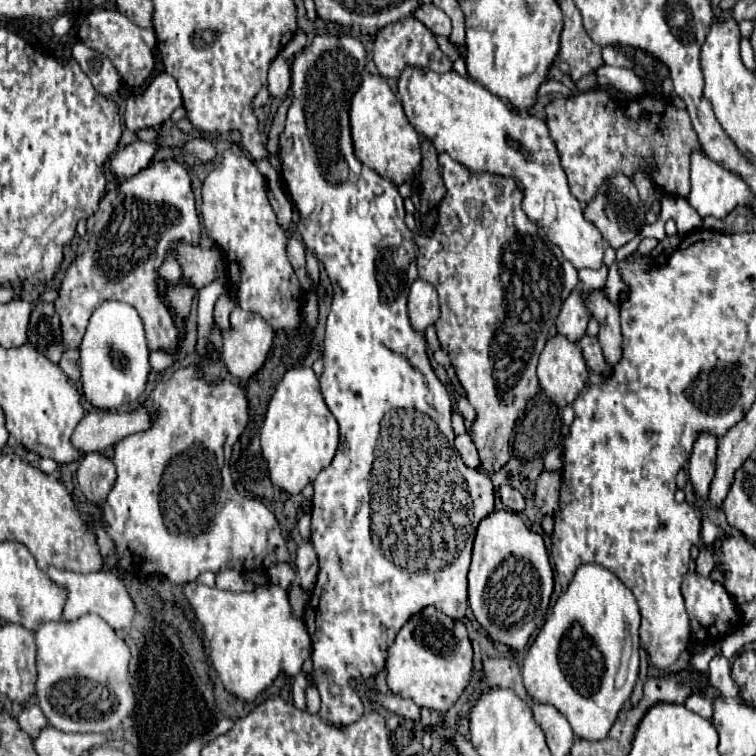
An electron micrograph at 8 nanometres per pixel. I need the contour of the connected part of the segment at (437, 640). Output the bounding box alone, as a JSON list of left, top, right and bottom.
[386,606,472,712]

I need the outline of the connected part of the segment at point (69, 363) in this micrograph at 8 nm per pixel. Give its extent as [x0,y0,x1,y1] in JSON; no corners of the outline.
[60,350,80,386]

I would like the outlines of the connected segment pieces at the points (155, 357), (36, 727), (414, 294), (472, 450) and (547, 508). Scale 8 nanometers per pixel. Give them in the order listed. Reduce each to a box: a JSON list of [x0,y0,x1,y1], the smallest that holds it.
[[150,352,172,372],[18,704,46,738],[408,278,440,332],[456,434,480,468],[534,472,560,516]]

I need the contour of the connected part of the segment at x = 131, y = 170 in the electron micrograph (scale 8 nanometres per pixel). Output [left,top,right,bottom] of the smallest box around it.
[110,142,158,182]

